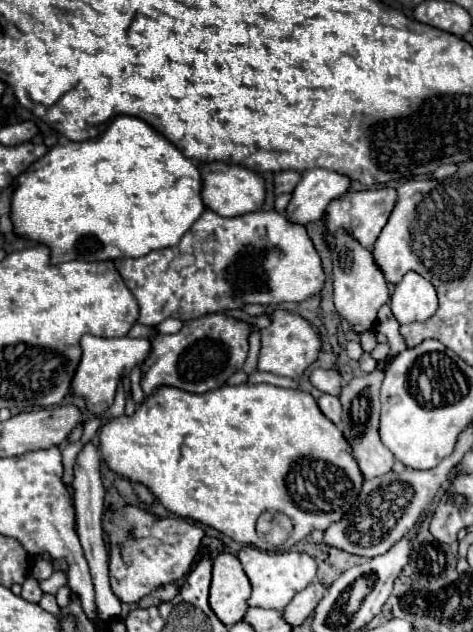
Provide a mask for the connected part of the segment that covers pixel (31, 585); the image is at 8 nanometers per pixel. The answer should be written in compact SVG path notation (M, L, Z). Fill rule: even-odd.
M27 578L23 582L23 592L21 592L21 598L29 600L29 602L39 602L43 596L41 588L39 588L39 582L35 578Z

